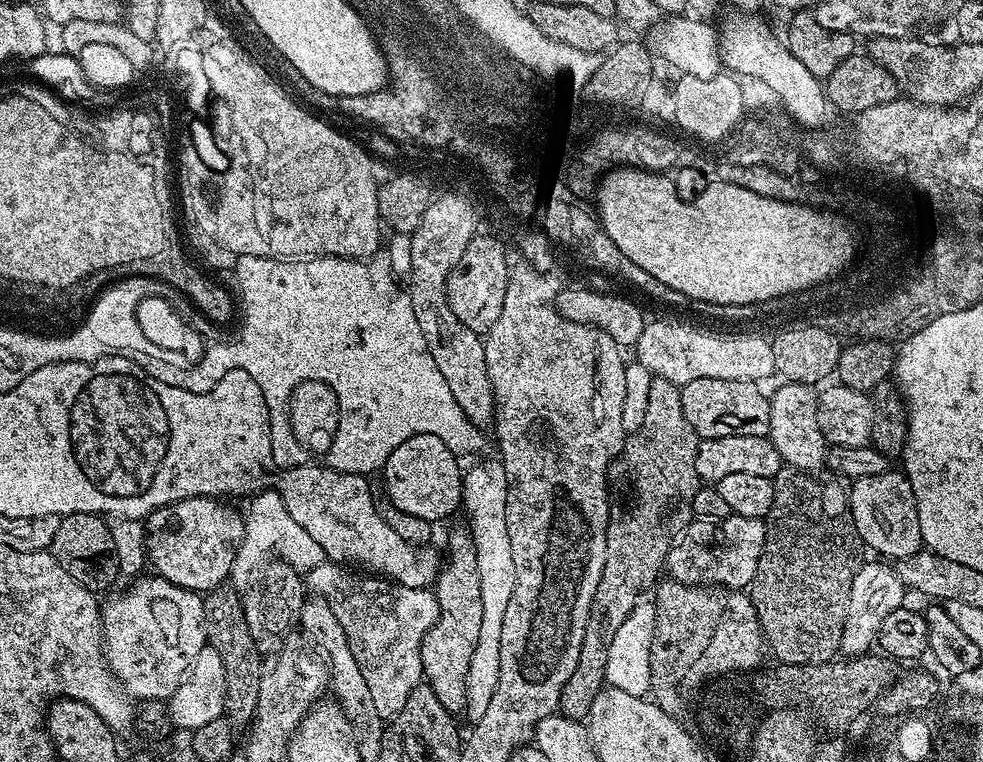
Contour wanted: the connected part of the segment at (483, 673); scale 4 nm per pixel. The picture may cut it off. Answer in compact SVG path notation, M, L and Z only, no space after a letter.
M499 459L484 460L463 473L464 495L462 512L468 515L467 531L472 534L478 558L478 578L482 582L482 630L474 654L470 654L470 666L466 670L466 716L475 722L486 714L490 698L498 686L498 670L502 654L502 618L506 618L506 605L514 594L514 558L510 551L510 534L506 531L506 470Z

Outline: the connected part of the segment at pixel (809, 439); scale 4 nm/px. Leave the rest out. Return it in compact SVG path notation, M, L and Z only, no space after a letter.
M784 382L781 385L770 396L770 430L767 437L789 469L815 473L815 468L823 469L826 464L826 441L818 426L817 393L806 384Z

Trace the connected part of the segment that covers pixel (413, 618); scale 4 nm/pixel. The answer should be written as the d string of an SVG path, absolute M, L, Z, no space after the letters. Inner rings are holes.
M325 562L307 569L306 584L317 597L325 600L338 618L338 626L346 636L350 654L362 670L366 690L374 701L374 710L387 722L406 706L410 690L424 680L422 670L422 638L434 626L440 611L435 591L393 584L375 574L347 572L347 567Z

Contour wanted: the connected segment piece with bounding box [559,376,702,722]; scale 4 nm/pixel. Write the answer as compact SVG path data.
M653 376L650 398L646 398L646 418L642 418L642 426L625 439L622 450L613 456L612 465L608 467L610 503L606 562L592 599L578 666L574 666L574 674L570 674L570 682L562 686L560 695L559 711L570 720L583 721L594 704L594 698L605 687L608 647L629 603L624 593L628 580L636 588L644 583L655 585L665 571L672 543L694 519L694 494L702 486L696 472L700 442L700 436L694 426L686 422L686 413L682 411L680 385L661 376Z

